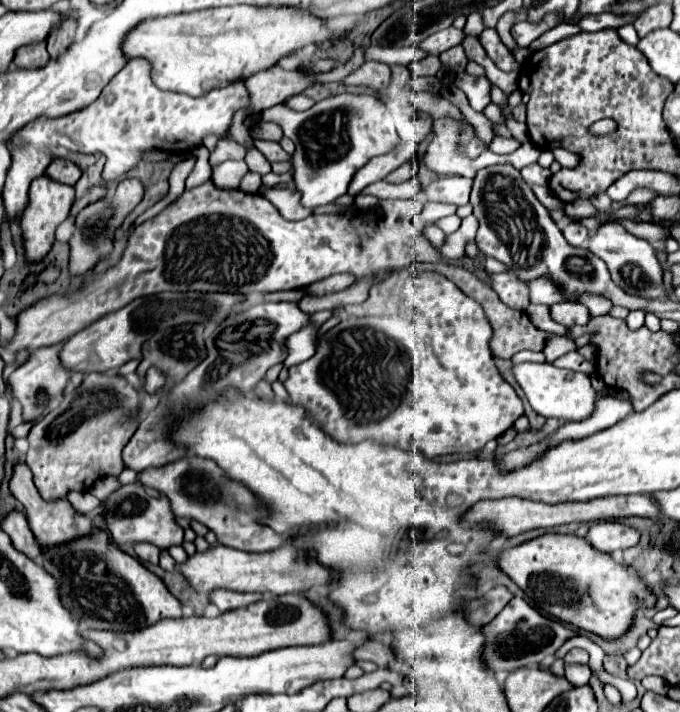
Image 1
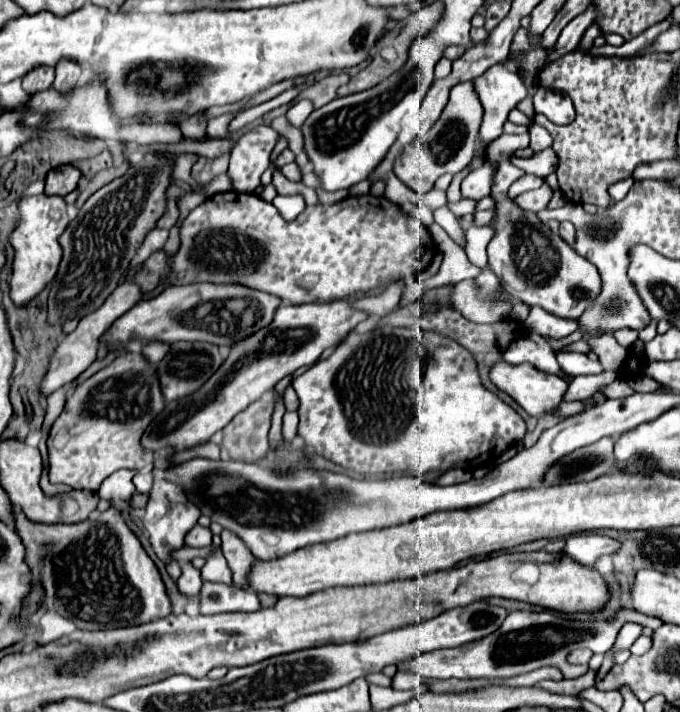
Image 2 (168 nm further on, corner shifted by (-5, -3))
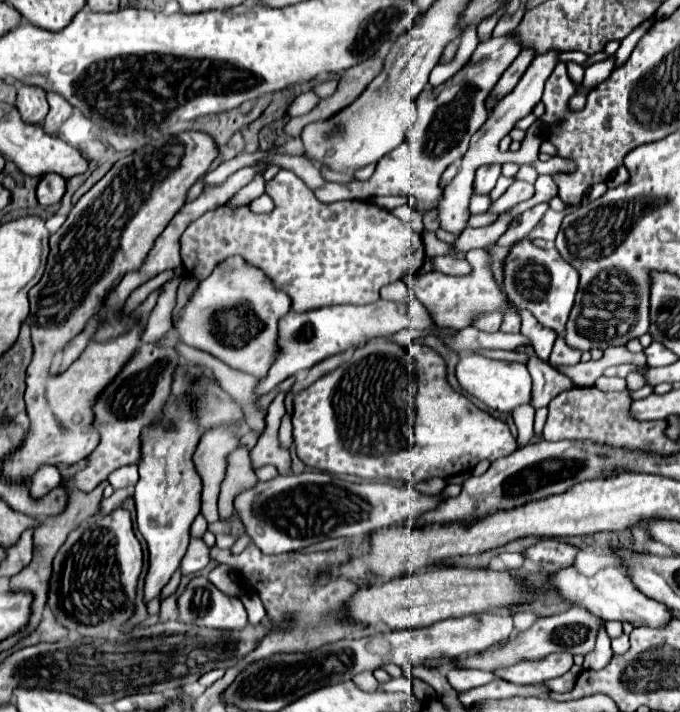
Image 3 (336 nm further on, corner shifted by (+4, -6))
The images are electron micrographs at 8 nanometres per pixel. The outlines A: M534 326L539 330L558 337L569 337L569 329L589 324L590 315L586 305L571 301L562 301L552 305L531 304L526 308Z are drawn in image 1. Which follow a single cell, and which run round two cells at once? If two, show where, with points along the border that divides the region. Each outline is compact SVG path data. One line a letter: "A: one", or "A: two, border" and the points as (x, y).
A: two, border (549, 305), (548, 315), (555, 322), (564, 325), (568, 329)

